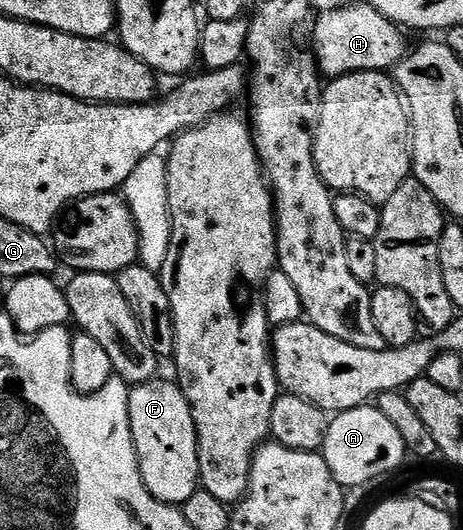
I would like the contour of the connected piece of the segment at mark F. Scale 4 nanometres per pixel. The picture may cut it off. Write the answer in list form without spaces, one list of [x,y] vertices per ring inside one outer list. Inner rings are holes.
[[[156,377],[148,383],[137,383],[131,387],[129,425],[145,489],[149,489],[157,501],[181,505],[201,490],[197,433],[185,393],[178,382],[171,380],[170,383],[163,378]]]

